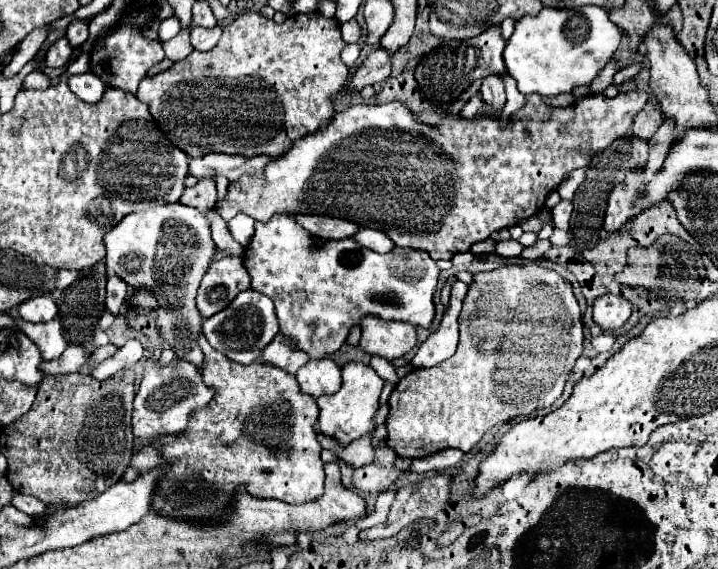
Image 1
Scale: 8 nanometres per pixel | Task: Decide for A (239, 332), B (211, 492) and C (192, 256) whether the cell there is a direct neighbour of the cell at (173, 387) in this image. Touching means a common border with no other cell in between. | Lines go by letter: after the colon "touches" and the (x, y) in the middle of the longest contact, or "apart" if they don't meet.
A: apart
B: touches (205, 406)
C: touches (189, 361)

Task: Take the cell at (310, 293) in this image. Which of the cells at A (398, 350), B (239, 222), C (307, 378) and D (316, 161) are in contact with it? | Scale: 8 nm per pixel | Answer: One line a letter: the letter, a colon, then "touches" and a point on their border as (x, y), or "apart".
A: touches (388, 318)
B: touches (252, 236)
C: touches (320, 358)
D: touches (417, 249)

